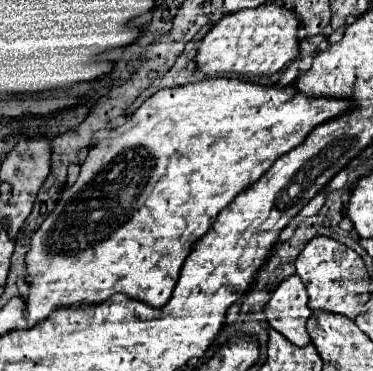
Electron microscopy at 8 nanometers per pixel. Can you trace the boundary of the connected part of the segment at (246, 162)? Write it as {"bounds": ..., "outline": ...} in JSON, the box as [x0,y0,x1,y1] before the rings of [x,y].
{"bounds":[25,78,355,326],"outline":[[[209,78],[197,84],[187,84],[181,88],[165,88],[159,90],[157,94],[153,94],[149,100],[145,100],[145,104],[141,108],[137,108],[133,112],[133,116],[129,118],[129,122],[125,126],[113,128],[109,132],[109,136],[91,146],[89,154],[85,158],[85,162],[81,164],[81,172],[77,182],[63,190],[61,200],[57,202],[55,210],[47,216],[47,220],[41,224],[41,228],[33,234],[31,238],[31,250],[25,256],[27,262],[27,270],[29,274],[29,286],[31,286],[31,294],[25,300],[25,318],[29,322],[29,326],[39,324],[43,318],[47,318],[51,312],[55,312],[57,308],[65,308],[65,306],[83,306],[83,304],[99,304],[109,300],[109,296],[113,296],[115,292],[123,292],[133,300],[145,302],[153,308],[161,308],[163,304],[169,302],[171,292],[177,284],[181,266],[185,262],[185,256],[189,254],[191,246],[209,230],[209,224],[215,222],[217,214],[245,188],[249,188],[253,182],[257,182],[271,166],[273,162],[281,156],[287,154],[287,150],[293,150],[295,146],[299,146],[313,128],[317,128],[323,122],[329,122],[337,116],[341,116],[343,112],[351,110],[355,104],[347,98],[313,98],[307,96],[303,92],[299,92],[293,84],[287,84],[285,88],[277,88],[277,86],[261,86],[261,84],[251,84],[239,78]]]}

